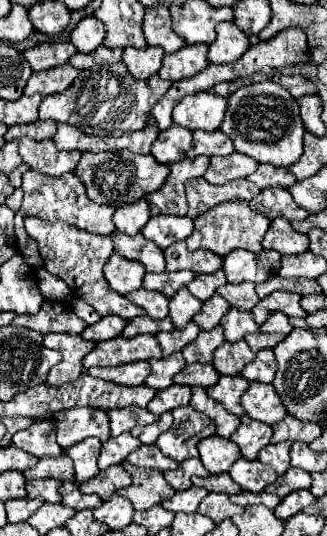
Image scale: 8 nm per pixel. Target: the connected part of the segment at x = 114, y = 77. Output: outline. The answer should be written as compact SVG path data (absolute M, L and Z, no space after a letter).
M124 63L94 65L80 71L74 83L60 95L48 95L40 105L40 119L52 119L58 123L70 123L82 129L86 135L112 135L120 137L128 131L144 129L150 109L166 95L172 81L164 81L158 75L150 79L134 79Z

